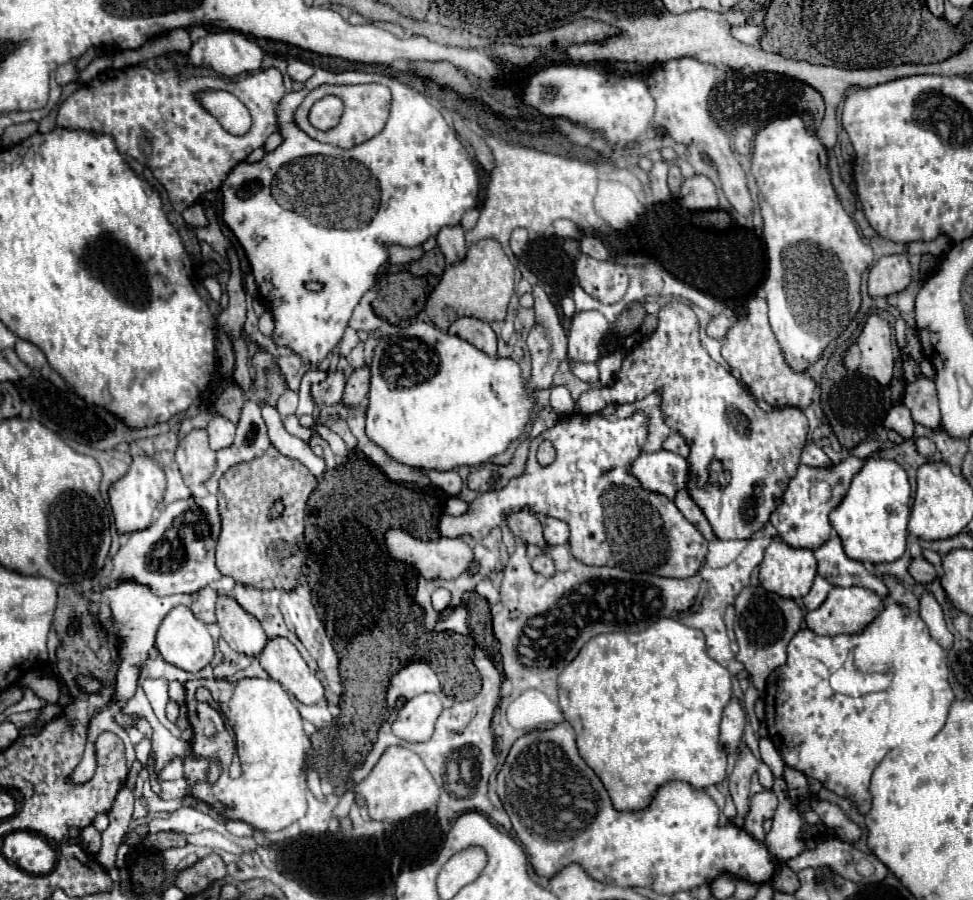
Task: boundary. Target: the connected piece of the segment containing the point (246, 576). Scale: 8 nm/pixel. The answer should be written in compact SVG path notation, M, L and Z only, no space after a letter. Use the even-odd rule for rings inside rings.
M275 446L253 462L229 468L219 482L219 514L223 522L217 542L219 572L259 590L293 590L301 578L295 560L305 562L311 552L303 540L303 510L315 482L317 478L299 460L283 456ZM277 498L283 500L285 512L279 520L271 520L269 508Z

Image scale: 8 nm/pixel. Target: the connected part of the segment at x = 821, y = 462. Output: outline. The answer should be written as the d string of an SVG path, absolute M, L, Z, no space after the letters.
M807 442L803 452L801 452L801 464L807 464L807 466L831 466L831 460L825 456L825 452L815 446L813 442Z

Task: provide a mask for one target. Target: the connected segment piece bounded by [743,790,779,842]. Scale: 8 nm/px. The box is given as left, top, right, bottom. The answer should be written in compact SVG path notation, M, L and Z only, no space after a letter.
M763 790L755 796L749 798L749 812L745 816L745 824L743 830L747 834L751 834L755 840L763 840L765 832L763 832L763 822L769 820L773 816L773 812L777 810L777 796L771 790Z

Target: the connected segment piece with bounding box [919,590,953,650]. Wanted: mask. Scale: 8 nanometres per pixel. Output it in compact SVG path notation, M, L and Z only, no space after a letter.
M925 590L919 598L919 604L921 604L921 610L919 610L919 616L921 620L927 624L931 636L937 640L937 644L945 650L949 650L953 646L953 634L947 630L947 624L945 624L945 616L943 616L943 610L939 606L939 602L935 600L935 596Z

